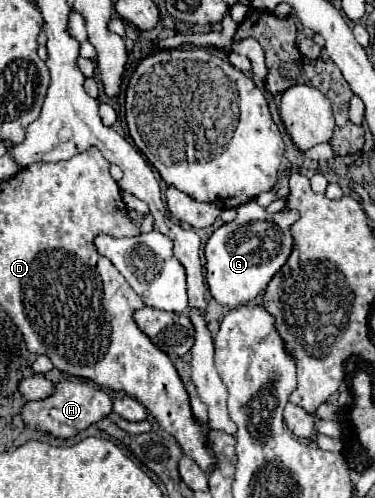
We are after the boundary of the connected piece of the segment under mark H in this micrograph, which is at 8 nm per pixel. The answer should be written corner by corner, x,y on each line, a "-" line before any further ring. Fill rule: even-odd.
58,382
56,390
50,398
26,402
22,410
22,418
30,428
38,428
42,432
50,432
56,438
72,438
78,432
86,430
90,424
100,422
112,412
112,398
100,388
88,388
86,382

